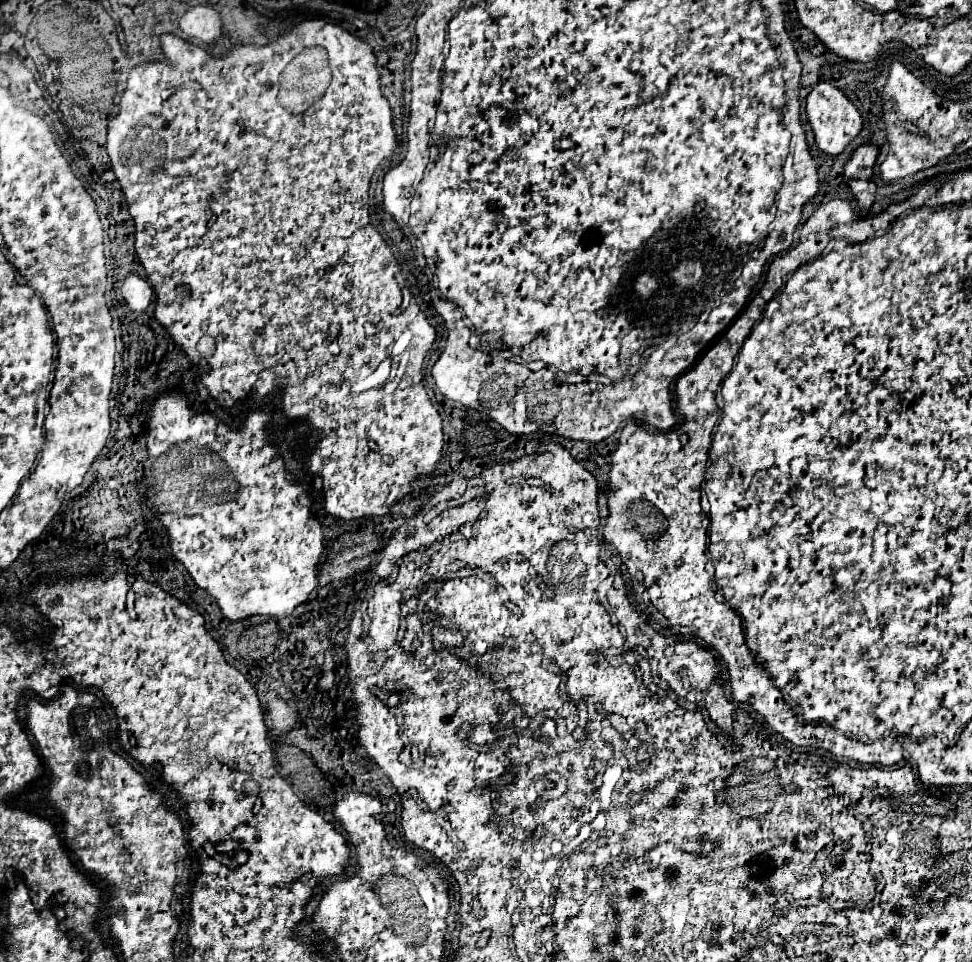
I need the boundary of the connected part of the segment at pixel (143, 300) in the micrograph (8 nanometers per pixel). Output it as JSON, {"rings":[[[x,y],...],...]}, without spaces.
{"rings":[[[130,274],[122,282],[122,296],[133,312],[143,312],[154,300],[154,289],[148,280]]]}

